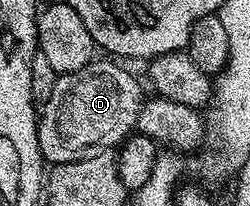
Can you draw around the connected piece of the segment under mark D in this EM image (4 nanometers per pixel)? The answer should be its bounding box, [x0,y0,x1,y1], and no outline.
[37,59,143,166]

